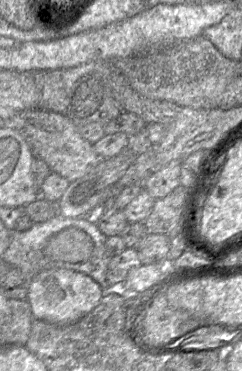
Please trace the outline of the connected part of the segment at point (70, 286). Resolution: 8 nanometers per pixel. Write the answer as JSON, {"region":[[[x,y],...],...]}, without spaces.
{"region":[[[51,269],[38,273],[26,284],[27,301],[34,319],[53,325],[71,325],[89,314],[104,296],[103,288],[89,275],[71,269]]]}

